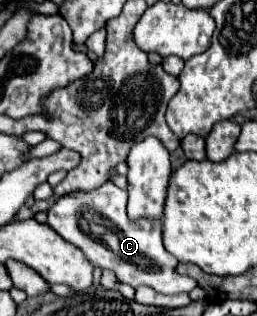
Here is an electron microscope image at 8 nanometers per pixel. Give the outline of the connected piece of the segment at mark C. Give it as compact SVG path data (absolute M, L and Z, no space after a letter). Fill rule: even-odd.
M112 169L110 179L102 189L76 191L60 197L52 209L48 209L48 225L60 233L66 241L84 251L94 267L110 269L116 273L120 283L140 287L148 285L158 293L188 293L196 287L196 281L186 275L176 273L176 257L172 257L162 245L162 221L160 219L140 219L134 225L126 217L126 191L116 189L112 183L116 169ZM82 219L86 231L82 229Z

